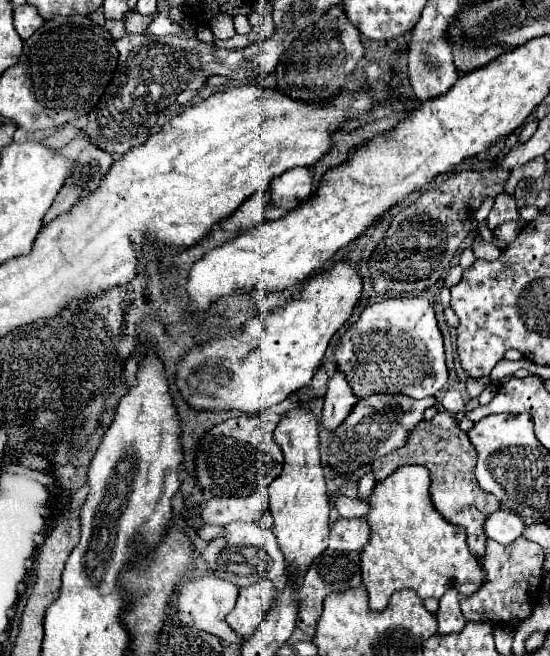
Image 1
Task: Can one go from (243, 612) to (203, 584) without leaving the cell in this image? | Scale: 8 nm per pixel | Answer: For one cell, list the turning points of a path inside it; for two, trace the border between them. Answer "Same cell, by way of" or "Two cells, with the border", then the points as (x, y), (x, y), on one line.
Two cells, with the border (239, 588), (236, 606), (227, 616), (227, 622), (243, 640)

